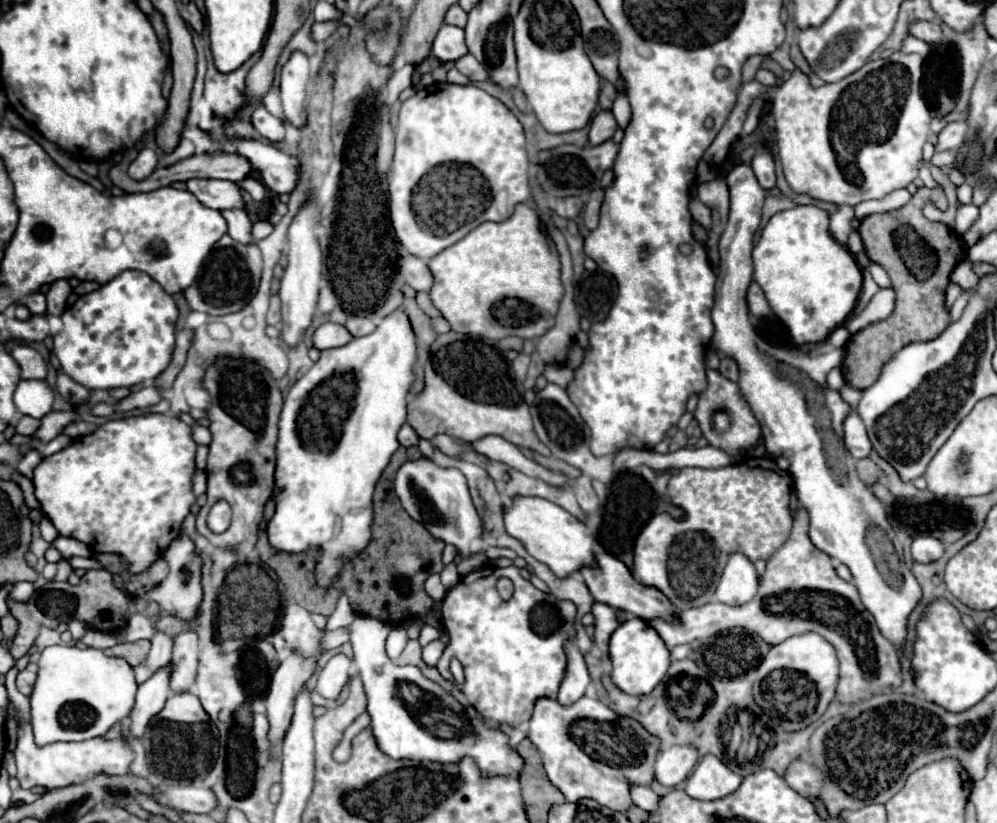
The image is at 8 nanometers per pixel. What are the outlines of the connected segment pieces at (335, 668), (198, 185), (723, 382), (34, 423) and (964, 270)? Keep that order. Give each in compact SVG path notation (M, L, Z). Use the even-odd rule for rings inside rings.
M345 654L333 656L321 670L315 690L327 700L337 700L341 688L349 680L349 668L351 668L351 660Z
M187 180L187 190L207 208L243 208L239 186L229 180Z
M707 370L707 380L709 380L709 386L699 394L699 404L695 410L695 420L699 422L699 428L701 428L703 436L707 438L707 442L729 454L739 454L743 450L753 448L761 436L761 428L753 416L751 408L747 406L747 400L743 398L739 386L735 382L727 380L725 376L721 376L717 370ZM719 410L727 412L727 416L729 416L729 426L725 430L715 428L715 424L713 424L713 416Z
M23 416L21 420L19 420L19 424L17 424L17 432L19 434L23 434L23 436L31 436L35 430L37 430L37 426L39 426L39 420L35 420L35 418L31 418L31 416Z
M959 262L951 274L951 282L961 286L961 290L965 292L973 292L975 286L979 284L979 278L971 270L971 262Z

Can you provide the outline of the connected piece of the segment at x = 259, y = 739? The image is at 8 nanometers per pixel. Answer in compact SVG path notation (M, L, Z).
M263 714L253 716L253 738L255 738L255 746L259 752L269 750L269 740L267 740L267 718Z

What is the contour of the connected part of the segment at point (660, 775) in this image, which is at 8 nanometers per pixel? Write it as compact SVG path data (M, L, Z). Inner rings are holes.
M671 746L669 750L663 750L655 762L655 780L661 786L675 788L685 782L695 762L697 750L693 746Z

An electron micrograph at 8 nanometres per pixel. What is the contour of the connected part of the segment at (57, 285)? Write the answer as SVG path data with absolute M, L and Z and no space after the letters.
M67 280L53 282L49 286L49 292L47 292L47 314L61 316L65 310L65 300L69 294L71 294L71 286Z

